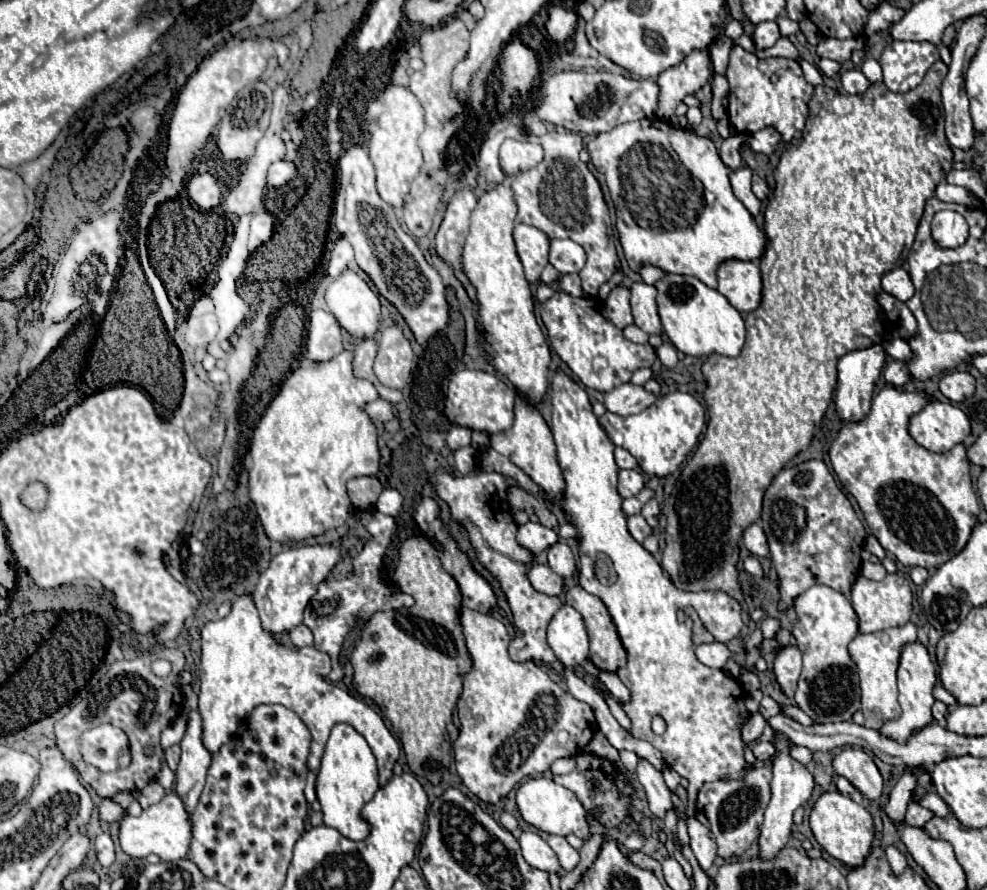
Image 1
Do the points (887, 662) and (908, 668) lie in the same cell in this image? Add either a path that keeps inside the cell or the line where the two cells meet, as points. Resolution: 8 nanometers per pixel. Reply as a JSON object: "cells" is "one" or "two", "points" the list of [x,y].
{"cells":"two","points":[[879,730],[885,723],[894,721],[902,715],[902,709],[898,700],[898,660],[902,648],[908,642],[917,640]]}

